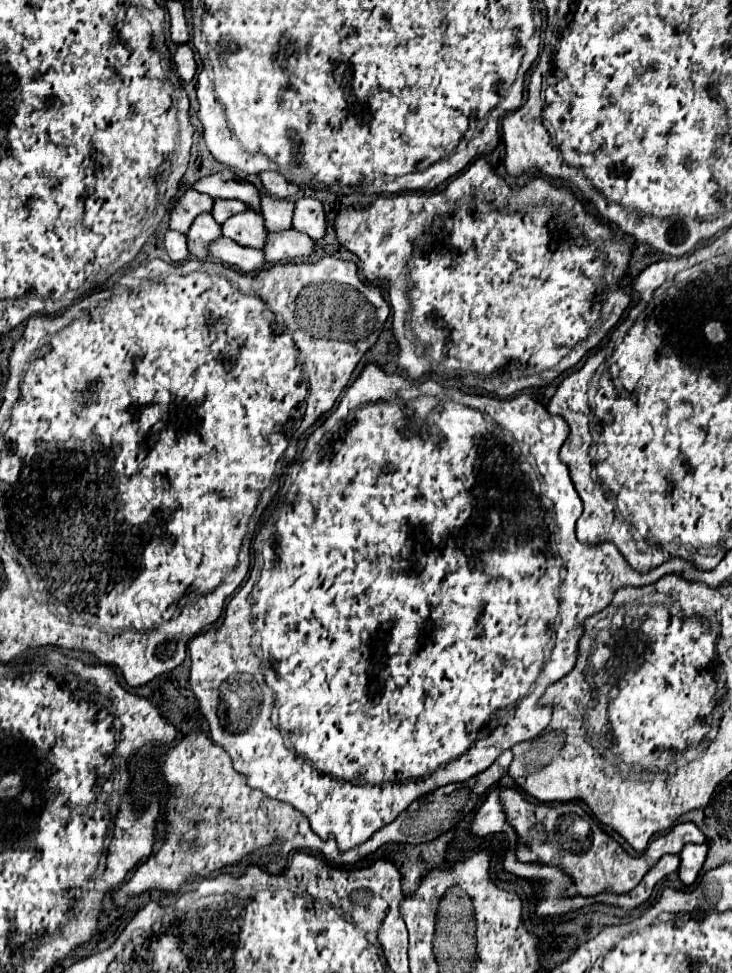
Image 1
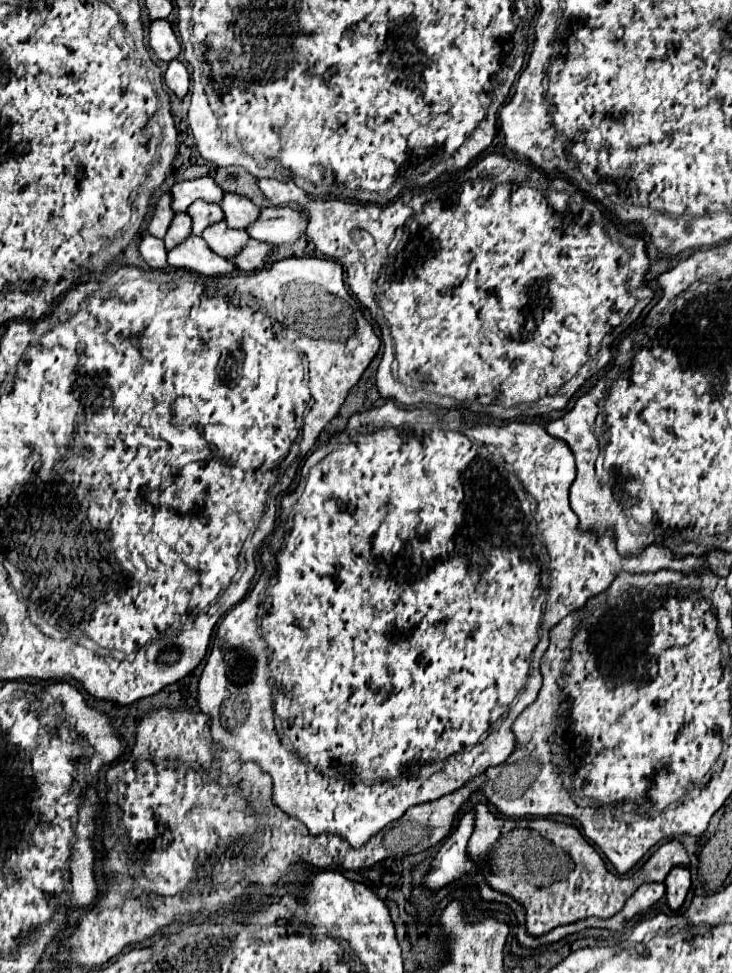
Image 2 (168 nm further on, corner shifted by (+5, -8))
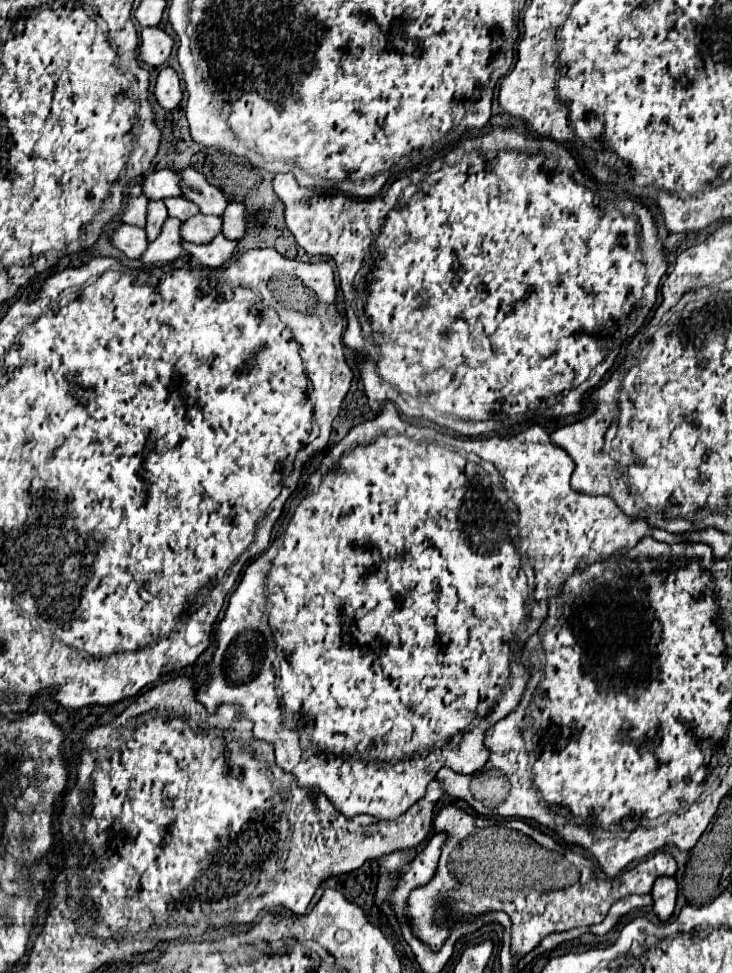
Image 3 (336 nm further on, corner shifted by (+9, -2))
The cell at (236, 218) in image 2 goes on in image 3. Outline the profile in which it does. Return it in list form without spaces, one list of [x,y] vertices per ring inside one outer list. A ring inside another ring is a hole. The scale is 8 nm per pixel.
[[[183,169],[183,197],[197,203],[201,213],[205,215],[223,215],[223,209],[227,209],[227,205],[231,203],[219,187],[211,185],[201,173],[197,173],[195,169]]]

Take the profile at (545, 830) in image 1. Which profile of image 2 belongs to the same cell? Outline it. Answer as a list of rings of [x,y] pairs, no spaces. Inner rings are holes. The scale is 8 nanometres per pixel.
[[[483,803],[475,805],[473,811],[475,829],[467,845],[467,855],[475,861],[483,857],[489,859],[489,887],[511,895],[517,903],[523,905],[525,927],[531,937],[541,937],[559,925],[577,923],[587,917],[609,919],[623,909],[625,901],[637,891],[639,885],[663,883],[663,879],[673,867],[689,865],[689,857],[683,845],[679,841],[669,841],[661,845],[649,857],[649,861],[643,863],[643,867],[631,877],[617,877],[607,871],[601,855],[593,849],[593,845],[583,839],[583,835],[573,825],[555,823],[551,819],[503,819],[491,813]],[[535,831],[539,835],[535,835]],[[571,861],[575,863],[575,871],[571,871]],[[569,871],[571,875],[565,875]],[[551,875],[559,875],[559,879],[551,879]]]

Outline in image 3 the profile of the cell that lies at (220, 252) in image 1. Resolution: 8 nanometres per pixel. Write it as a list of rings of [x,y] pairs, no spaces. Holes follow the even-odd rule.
[[[169,219],[163,225],[163,233],[147,247],[147,253],[143,253],[143,263],[155,263],[155,261],[175,261],[181,257],[187,257],[187,251],[183,249],[183,237],[179,237],[179,219]]]

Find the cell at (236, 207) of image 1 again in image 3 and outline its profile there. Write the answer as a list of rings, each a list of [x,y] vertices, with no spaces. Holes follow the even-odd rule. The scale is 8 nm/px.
[[[183,197],[169,199],[169,201],[165,201],[165,205],[169,209],[169,215],[171,217],[177,217],[181,221],[187,221],[191,215],[197,215],[199,213],[199,207],[193,201],[187,201]]]

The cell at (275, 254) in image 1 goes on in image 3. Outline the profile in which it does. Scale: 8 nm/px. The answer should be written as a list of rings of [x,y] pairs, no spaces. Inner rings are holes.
[[[217,235],[211,243],[207,245],[195,245],[195,243],[185,243],[183,245],[187,249],[187,253],[191,257],[195,257],[199,263],[207,265],[207,267],[221,267],[223,263],[227,263],[235,249],[237,249],[237,241],[231,241],[223,235]]]

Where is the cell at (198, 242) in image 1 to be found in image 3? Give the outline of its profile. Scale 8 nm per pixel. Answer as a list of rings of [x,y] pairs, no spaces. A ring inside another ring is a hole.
[[[151,201],[149,203],[149,211],[147,211],[147,239],[155,241],[155,237],[159,237],[161,229],[163,229],[163,221],[169,219],[167,207],[163,201]]]

